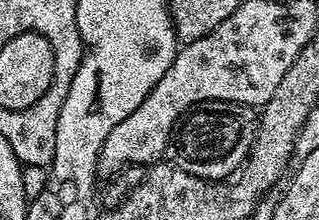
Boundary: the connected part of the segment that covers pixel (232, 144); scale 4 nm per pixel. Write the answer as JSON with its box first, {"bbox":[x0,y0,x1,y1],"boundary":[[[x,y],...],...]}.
{"bbox":[166,102,257,182],"boundary":[[[202,102],[200,106],[186,110],[175,121],[169,136],[166,161],[189,176],[205,178],[209,182],[230,179],[251,153],[256,125],[257,114],[252,107],[236,102]]]}

